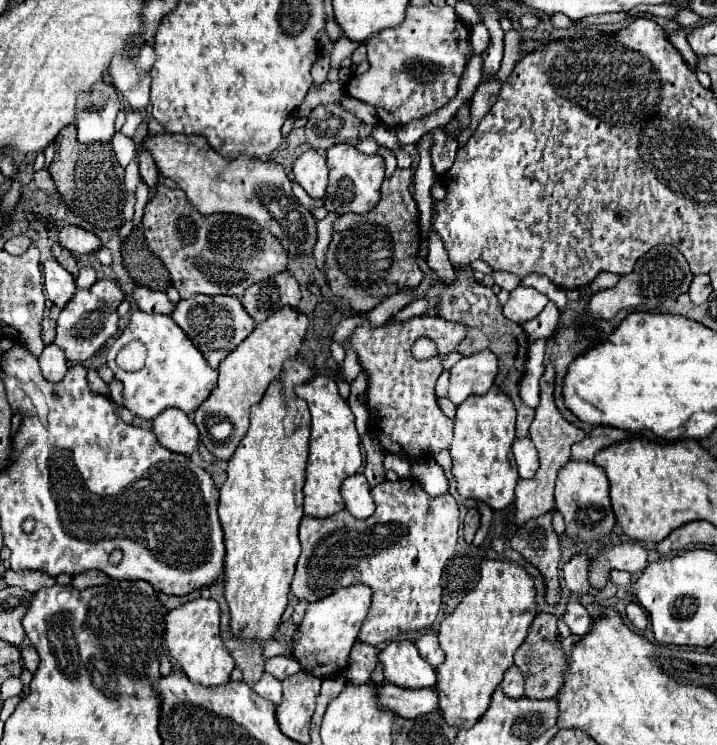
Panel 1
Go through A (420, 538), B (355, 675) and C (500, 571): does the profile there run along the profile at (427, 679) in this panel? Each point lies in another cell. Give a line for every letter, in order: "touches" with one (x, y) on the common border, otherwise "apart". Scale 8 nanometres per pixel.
A: touches (389, 640)
B: touches (379, 654)
C: touches (436, 677)

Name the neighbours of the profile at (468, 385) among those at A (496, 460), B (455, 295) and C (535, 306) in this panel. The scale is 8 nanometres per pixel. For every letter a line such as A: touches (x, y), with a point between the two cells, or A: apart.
A: touches (477, 394)
B: touches (494, 354)
C: apart

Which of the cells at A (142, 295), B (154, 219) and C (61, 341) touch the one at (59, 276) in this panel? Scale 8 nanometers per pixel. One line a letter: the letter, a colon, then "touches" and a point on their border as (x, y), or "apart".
A: apart
B: apart
C: touches (70, 299)

